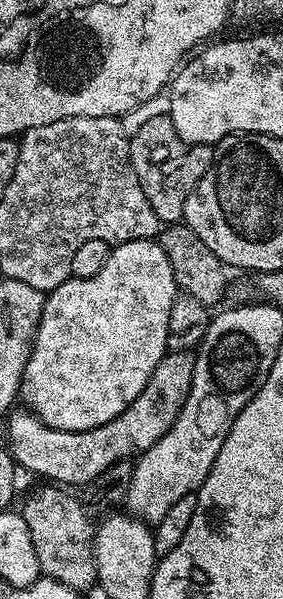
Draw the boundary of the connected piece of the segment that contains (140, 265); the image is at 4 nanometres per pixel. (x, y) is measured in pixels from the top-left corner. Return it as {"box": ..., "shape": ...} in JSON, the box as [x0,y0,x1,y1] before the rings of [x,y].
{"box":[19,239,176,432],"shape":[[[154,239],[114,245],[105,266],[93,278],[61,282],[61,286],[46,293],[43,301],[35,345],[19,387],[19,396],[27,403],[24,405],[57,430],[84,432],[113,422],[145,390],[145,382],[157,370],[157,362],[169,351],[169,310],[173,310],[176,295],[173,266],[169,266],[165,250]]]}

